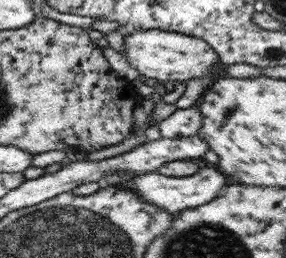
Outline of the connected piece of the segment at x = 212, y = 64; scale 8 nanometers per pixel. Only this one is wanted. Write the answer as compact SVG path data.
M153 28L133 31L131 35L123 37L123 46L127 62L140 75L149 79L150 83L185 84L189 79L205 79L221 66L213 48L203 40L171 31L159 31Z

